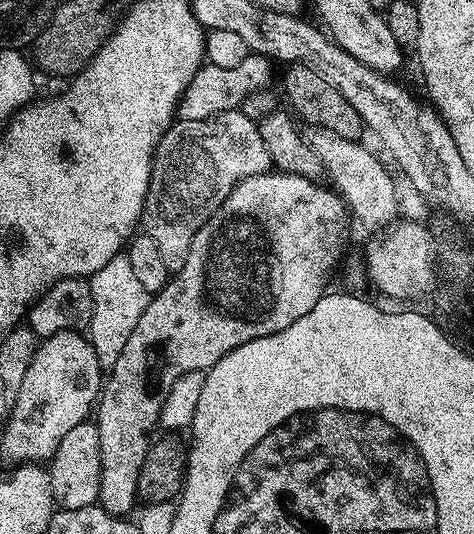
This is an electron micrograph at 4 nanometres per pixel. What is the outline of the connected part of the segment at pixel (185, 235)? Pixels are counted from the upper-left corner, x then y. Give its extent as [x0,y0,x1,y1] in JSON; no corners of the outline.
[141,109,271,274]

